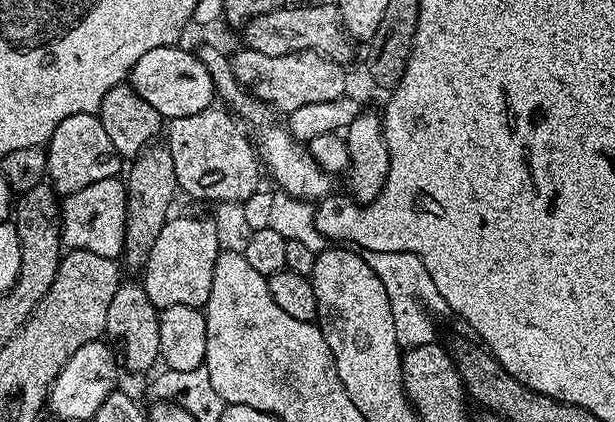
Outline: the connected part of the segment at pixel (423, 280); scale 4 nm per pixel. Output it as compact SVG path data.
M377 252L366 255L369 267L375 272L387 290L388 299L391 301L392 316L395 317L396 338L402 347L425 346L434 341L437 326L434 318L427 314L446 311L445 301L438 294L434 281L426 266L414 253L411 252Z

